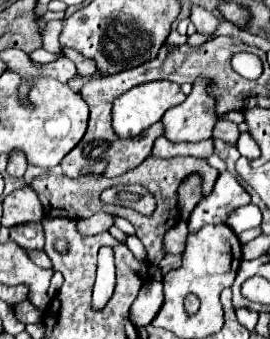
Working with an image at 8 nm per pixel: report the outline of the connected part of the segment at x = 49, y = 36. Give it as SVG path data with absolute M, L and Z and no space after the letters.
M49 21L45 27L43 27L43 39L47 43L47 49L51 53L57 53L61 51L61 45L59 45L59 33L63 29L63 21Z

